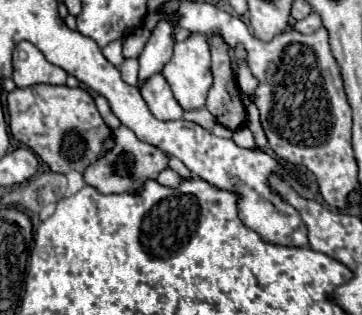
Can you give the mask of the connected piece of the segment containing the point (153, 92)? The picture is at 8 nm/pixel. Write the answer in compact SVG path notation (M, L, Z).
M154 73L152 77L148 77L140 87L140 95L156 119L162 119L162 121L182 119L184 109L176 103L162 73Z

